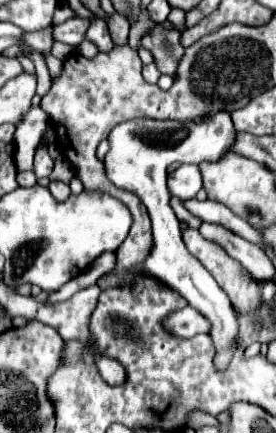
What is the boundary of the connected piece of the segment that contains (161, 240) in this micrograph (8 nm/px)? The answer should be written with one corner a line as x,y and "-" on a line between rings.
220,111
216,115
212,115
212,119
204,119
204,121
162,121
162,119
148,119
148,117
136,117
136,119
128,119
120,125
116,125
108,137
110,143
110,151
104,157
104,167
106,167
106,175
110,179
112,185
116,185
118,189
130,191
136,197
140,197
140,201
144,203
144,207
148,209
148,215
152,219
152,235
154,235
154,245
156,249
152,249
150,257
134,267
134,269
142,269
148,271
150,275
154,275
156,279
160,279
162,283
166,283
168,287
172,287
174,291
178,291
190,307
194,307
196,311
200,311
210,323
212,323
212,331
210,337
216,343
216,369
218,371
226,371
228,363
232,361
232,351
238,345
238,317
234,313
234,307
228,299
228,295
220,289
220,285
212,279
210,271
206,271
206,267
196,261
184,241
182,241
182,233
180,233
180,221
176,219
172,207
170,207
170,191
166,187
166,169
172,163
200,163
200,161
216,161
224,151
228,151
230,143
234,141
234,127
232,127
232,119
230,113

